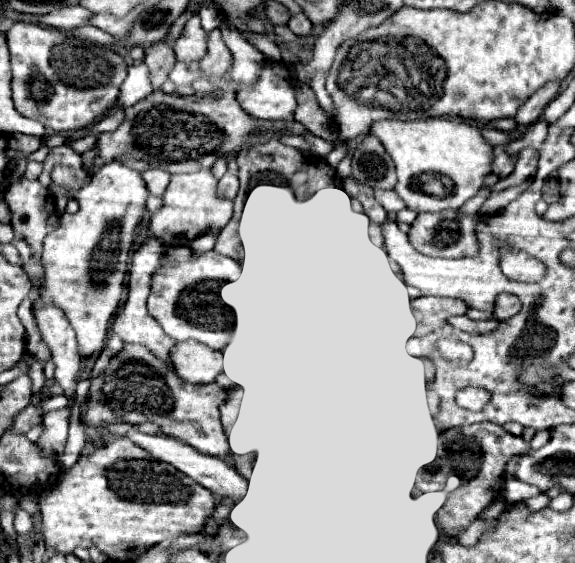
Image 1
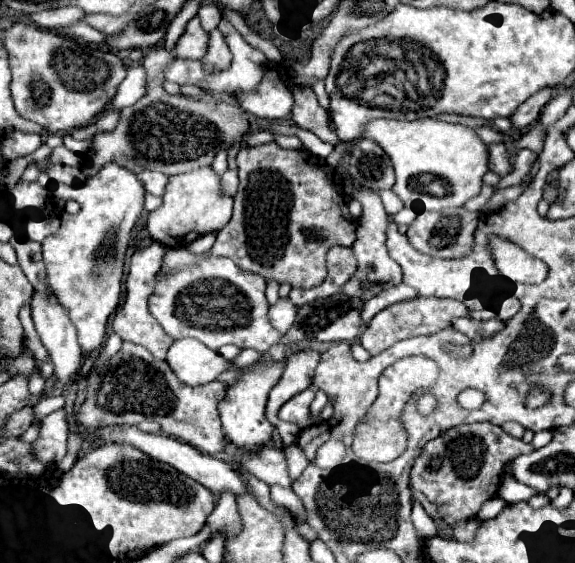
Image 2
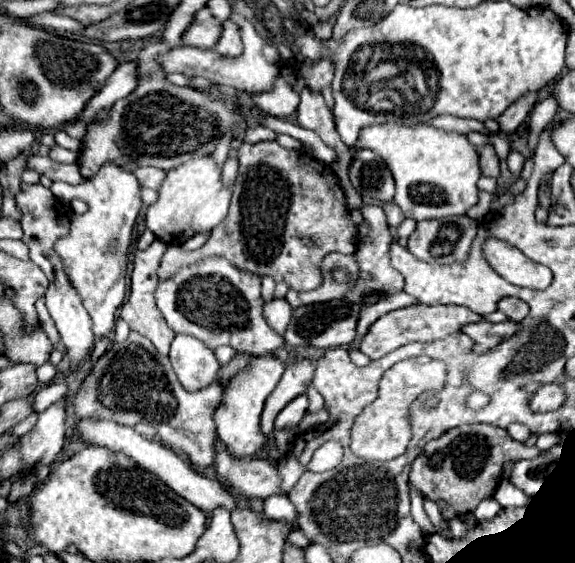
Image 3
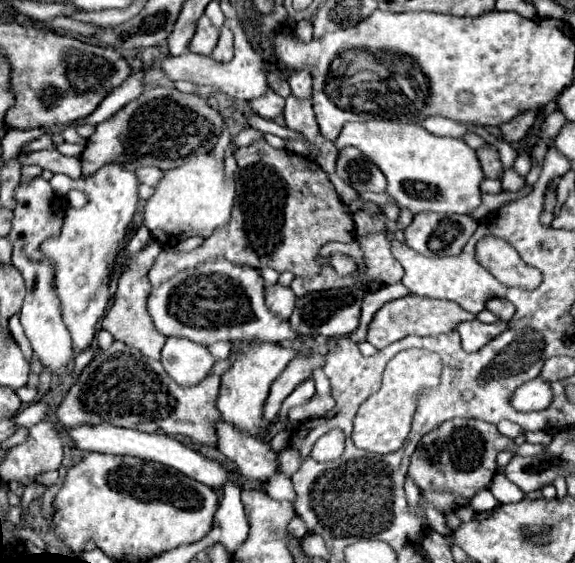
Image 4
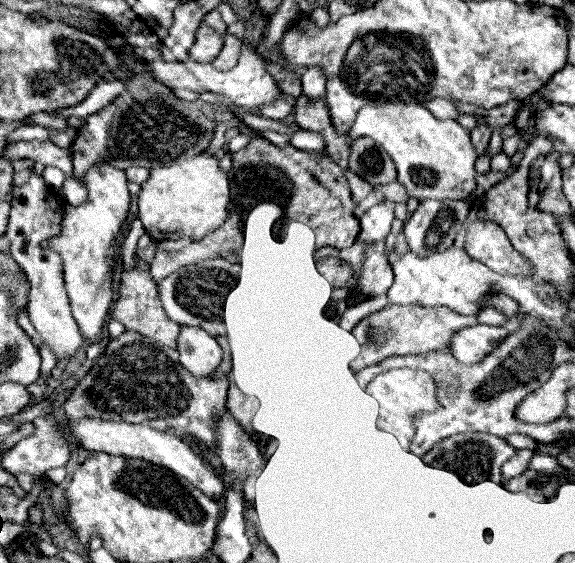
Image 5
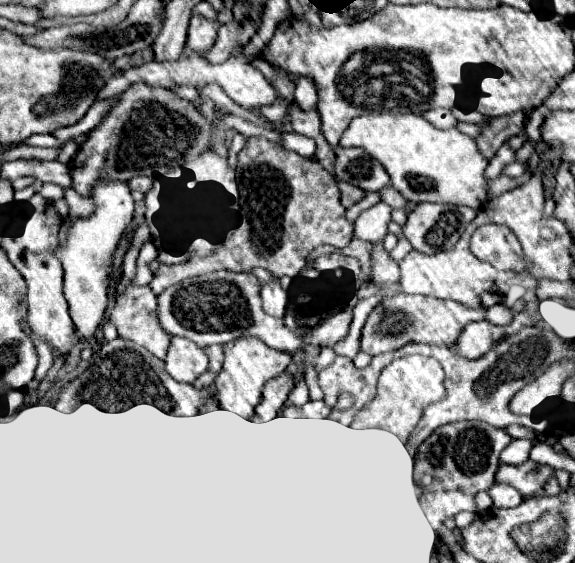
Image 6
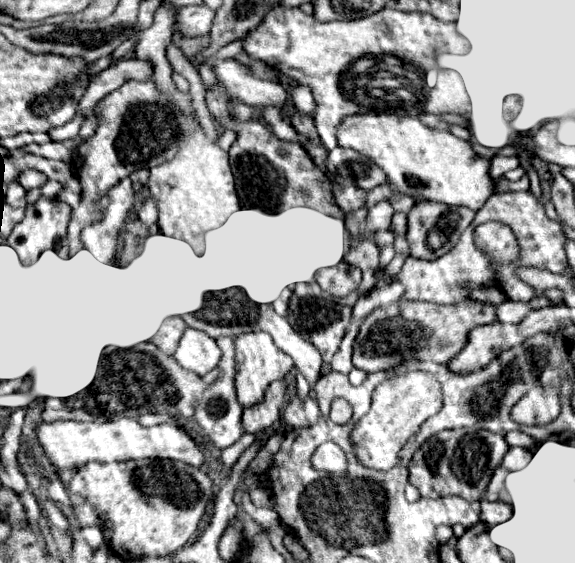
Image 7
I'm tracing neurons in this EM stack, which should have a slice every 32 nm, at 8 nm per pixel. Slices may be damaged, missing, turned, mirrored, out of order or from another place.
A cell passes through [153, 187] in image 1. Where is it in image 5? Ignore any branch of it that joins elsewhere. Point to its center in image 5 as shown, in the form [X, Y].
[139, 176]

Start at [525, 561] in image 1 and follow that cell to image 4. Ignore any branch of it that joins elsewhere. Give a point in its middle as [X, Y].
[497, 541]

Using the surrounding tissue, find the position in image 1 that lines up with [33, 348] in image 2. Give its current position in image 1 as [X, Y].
[33, 348]

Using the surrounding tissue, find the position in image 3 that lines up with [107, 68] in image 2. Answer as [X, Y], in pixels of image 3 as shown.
[95, 59]

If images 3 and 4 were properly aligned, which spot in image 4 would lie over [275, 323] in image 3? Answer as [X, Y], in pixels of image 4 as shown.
[280, 314]

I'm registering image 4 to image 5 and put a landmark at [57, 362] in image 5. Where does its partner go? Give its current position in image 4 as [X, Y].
[45, 368]

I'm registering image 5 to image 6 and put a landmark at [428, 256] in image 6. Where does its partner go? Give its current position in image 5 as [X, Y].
[423, 259]

